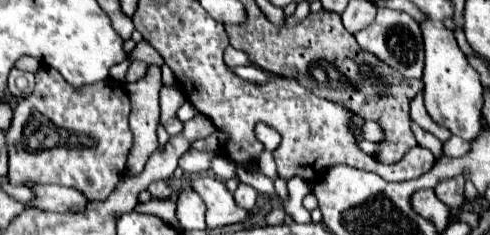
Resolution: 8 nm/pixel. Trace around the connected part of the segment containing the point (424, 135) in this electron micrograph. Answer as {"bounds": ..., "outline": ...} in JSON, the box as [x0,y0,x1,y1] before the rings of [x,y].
{"bounds":[411,121,442,159],"outline":[[[415,121],[411,123],[411,131],[413,131],[413,135],[415,135],[415,139],[417,139],[417,143],[421,145],[421,147],[425,147],[425,149],[429,149],[431,153],[433,153],[435,159],[439,159],[442,155],[442,142],[439,141],[434,135],[431,133],[427,133],[427,131],[423,131]]]}

